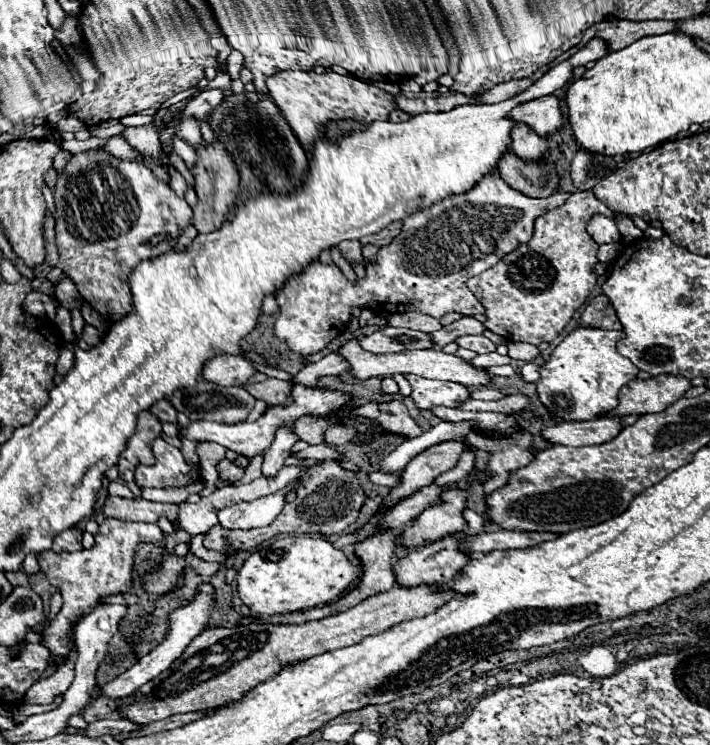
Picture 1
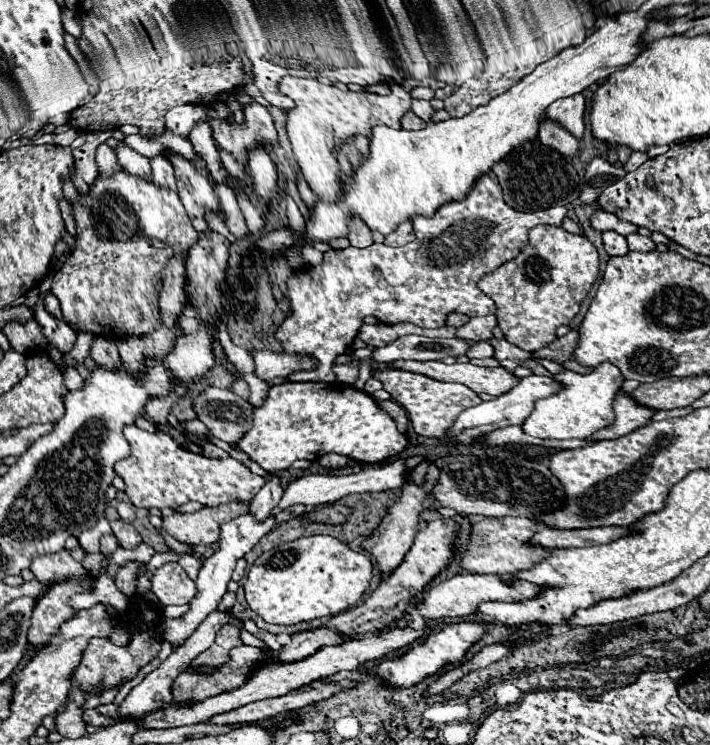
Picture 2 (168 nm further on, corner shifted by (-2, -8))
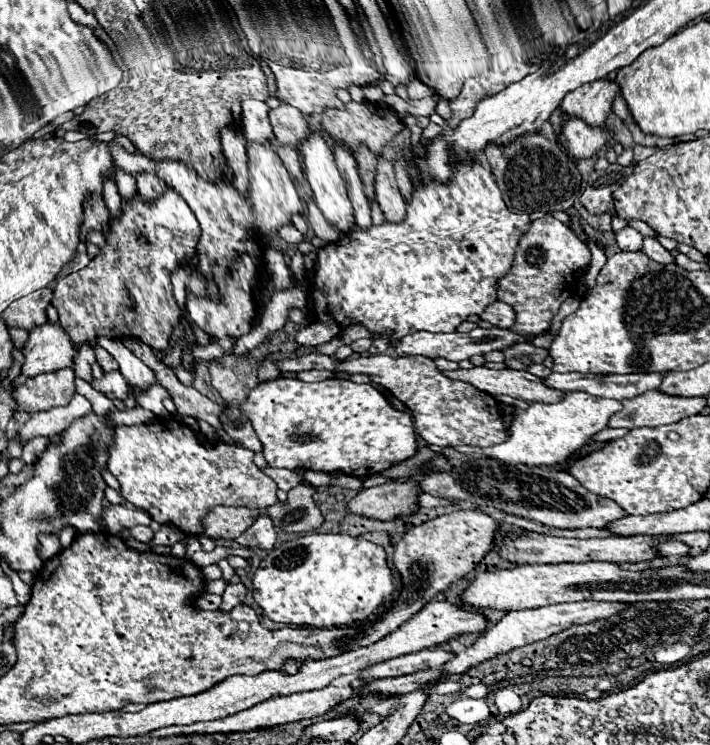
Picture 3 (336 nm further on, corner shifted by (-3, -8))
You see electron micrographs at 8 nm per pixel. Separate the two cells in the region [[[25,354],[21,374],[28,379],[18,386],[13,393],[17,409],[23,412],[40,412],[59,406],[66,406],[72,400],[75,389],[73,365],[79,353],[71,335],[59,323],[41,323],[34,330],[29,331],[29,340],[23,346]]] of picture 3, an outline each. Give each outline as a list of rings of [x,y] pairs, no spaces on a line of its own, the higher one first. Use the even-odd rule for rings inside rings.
[[[49,321],[41,323],[41,326],[29,331],[29,340],[23,346],[23,353],[25,354],[25,361],[24,365],[22,365],[21,374],[28,378],[33,378],[38,374],[73,367],[75,357],[79,353],[79,347],[75,345],[71,335],[64,330],[64,327],[59,323]]]
[[[73,367],[28,378],[13,393],[17,409],[34,413],[66,406],[76,393],[75,378]]]

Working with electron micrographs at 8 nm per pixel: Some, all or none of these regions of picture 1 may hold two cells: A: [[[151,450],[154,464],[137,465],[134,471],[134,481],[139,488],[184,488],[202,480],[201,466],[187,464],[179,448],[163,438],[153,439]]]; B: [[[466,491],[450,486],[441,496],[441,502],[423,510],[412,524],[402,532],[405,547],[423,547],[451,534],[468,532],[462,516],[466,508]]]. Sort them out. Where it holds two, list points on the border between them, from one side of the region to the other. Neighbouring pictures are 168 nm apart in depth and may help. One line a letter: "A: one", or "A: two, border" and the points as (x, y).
A: one
B: one

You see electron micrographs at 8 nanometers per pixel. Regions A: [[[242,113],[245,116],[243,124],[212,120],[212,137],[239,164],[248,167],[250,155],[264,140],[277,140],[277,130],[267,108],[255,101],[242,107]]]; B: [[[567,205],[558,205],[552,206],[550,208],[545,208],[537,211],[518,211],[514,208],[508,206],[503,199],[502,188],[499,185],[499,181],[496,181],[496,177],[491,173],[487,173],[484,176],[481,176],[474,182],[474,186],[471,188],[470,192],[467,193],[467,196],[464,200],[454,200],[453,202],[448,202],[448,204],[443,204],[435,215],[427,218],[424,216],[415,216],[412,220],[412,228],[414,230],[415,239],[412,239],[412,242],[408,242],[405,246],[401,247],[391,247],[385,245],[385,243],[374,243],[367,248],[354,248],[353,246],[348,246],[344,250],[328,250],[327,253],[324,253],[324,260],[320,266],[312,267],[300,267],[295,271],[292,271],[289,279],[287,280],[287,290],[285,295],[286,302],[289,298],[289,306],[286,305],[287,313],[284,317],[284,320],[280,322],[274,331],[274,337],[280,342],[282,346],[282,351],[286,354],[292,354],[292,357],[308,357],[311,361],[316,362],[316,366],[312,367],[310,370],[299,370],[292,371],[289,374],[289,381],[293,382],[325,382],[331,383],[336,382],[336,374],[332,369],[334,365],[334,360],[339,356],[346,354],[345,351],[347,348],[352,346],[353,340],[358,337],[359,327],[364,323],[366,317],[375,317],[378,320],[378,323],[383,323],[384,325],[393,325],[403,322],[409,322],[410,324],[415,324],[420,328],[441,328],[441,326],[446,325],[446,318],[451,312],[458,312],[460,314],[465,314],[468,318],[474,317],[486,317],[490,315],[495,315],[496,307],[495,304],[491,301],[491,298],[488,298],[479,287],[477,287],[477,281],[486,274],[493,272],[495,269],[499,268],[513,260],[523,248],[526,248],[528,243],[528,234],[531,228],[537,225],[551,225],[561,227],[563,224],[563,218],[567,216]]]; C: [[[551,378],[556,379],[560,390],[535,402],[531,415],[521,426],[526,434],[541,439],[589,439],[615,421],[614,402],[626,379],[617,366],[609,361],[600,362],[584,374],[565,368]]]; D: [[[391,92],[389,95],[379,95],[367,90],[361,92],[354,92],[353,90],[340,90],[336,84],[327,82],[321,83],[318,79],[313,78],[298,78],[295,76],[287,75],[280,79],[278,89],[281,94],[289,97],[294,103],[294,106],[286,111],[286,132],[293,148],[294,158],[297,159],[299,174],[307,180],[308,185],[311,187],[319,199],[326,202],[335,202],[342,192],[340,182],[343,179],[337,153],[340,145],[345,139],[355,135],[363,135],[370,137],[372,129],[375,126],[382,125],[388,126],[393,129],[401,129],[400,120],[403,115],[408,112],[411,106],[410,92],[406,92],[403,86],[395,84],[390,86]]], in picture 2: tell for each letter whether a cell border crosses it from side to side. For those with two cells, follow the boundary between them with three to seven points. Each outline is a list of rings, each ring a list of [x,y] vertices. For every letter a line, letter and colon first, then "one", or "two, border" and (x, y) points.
A: one
B: one
C: one
D: one

